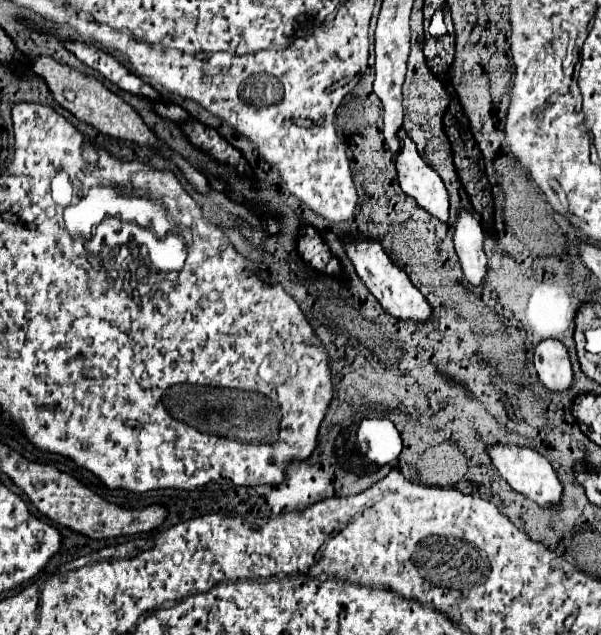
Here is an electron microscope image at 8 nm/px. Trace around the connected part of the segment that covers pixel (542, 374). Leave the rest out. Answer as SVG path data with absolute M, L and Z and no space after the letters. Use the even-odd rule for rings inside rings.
M555 339L541 341L535 347L533 365L539 375L539 381L553 393L565 393L575 383L569 353L561 341Z

